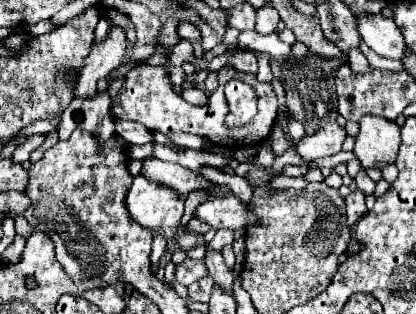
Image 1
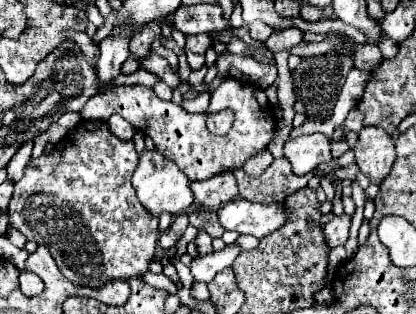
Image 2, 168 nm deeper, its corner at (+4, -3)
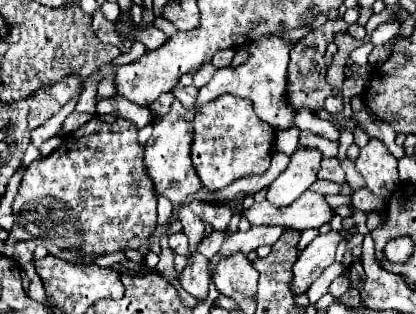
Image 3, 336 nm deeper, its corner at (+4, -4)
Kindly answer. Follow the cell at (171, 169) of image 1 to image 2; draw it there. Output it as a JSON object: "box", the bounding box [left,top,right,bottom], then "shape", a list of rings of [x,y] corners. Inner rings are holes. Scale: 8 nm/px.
{"box":[192,172,238,210],"shape":[[[228,172],[202,182],[192,182],[192,192],[198,204],[206,206],[208,210],[220,210],[220,206],[236,200],[238,182],[234,174]]]}

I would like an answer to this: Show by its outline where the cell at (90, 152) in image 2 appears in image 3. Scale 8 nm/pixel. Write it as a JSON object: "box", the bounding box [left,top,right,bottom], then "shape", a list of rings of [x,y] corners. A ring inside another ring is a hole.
{"box":[4,118,156,265],"shape":[[[96,118],[79,128],[73,133],[68,133],[60,147],[56,151],[52,151],[48,157],[44,159],[38,159],[38,161],[32,161],[28,167],[26,167],[26,173],[22,177],[22,183],[18,187],[18,193],[16,193],[16,199],[12,203],[12,209],[14,209],[14,225],[12,229],[8,231],[8,239],[4,241],[4,255],[12,257],[14,255],[14,249],[20,241],[28,241],[28,239],[38,239],[42,243],[46,243],[46,249],[50,255],[54,257],[60,257],[68,263],[82,263],[82,265],[92,265],[96,261],[96,257],[100,255],[108,255],[108,253],[114,253],[114,251],[128,251],[128,249],[146,249],[146,245],[150,245],[152,241],[152,235],[156,231],[156,195],[154,195],[154,187],[152,187],[152,181],[146,177],[144,173],[144,165],[142,165],[142,159],[144,159],[144,147],[138,143],[138,129],[130,121],[117,118],[117,120],[110,124],[103,122]]]}

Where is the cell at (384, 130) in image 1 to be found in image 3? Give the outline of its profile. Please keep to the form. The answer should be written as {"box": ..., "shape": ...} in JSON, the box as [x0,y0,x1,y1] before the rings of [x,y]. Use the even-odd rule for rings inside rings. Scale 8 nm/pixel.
{"box":[356,139,398,197],"shape":[[[370,139],[356,159],[356,169],[364,177],[366,187],[378,197],[390,197],[398,187],[398,159],[380,139]]]}

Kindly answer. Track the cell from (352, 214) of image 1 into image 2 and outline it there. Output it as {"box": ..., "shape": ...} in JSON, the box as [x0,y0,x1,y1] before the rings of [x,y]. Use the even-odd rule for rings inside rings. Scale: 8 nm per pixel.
{"box":[324,216,350,248],"shape":[[[336,216],[332,218],[326,226],[324,226],[324,238],[326,238],[326,244],[330,248],[336,248],[336,246],[342,246],[346,244],[348,240],[348,230],[350,230],[350,216]]]}

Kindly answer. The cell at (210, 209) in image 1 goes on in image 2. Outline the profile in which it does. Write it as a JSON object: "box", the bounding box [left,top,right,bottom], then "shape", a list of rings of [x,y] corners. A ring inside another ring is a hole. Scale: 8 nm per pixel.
{"box":[218,198,288,238],"shape":[[[244,198],[228,202],[218,210],[218,220],[226,230],[264,238],[288,222],[284,204],[258,204]]]}

